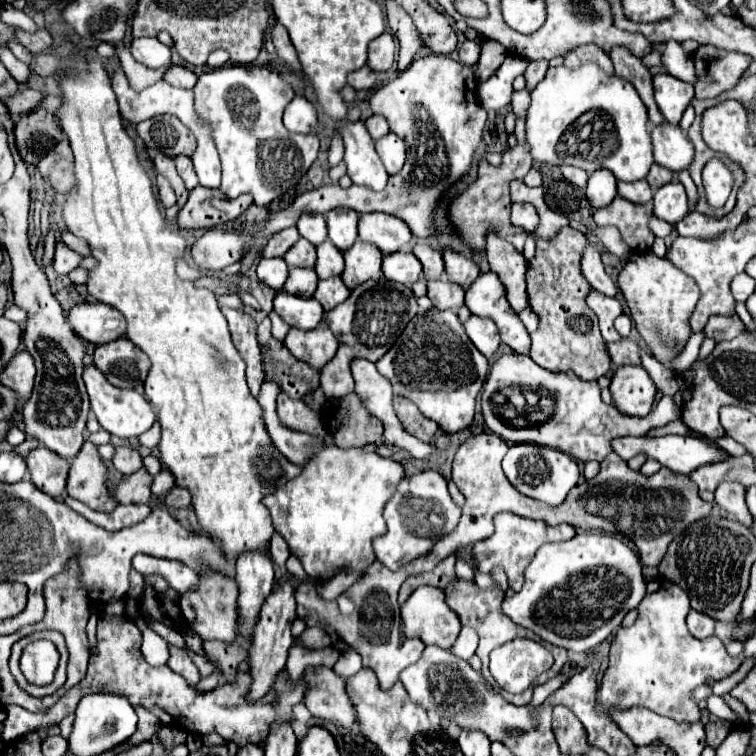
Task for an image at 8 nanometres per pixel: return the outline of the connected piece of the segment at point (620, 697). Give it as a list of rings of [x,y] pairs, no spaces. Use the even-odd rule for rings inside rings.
[[[654,578],[648,582],[646,596],[638,606],[636,622],[620,628],[612,642],[610,666],[598,688],[598,714],[612,720],[612,708],[626,710],[632,706],[646,706],[648,710],[680,724],[700,720],[700,708],[692,698],[692,692],[708,680],[720,682],[736,672],[742,658],[728,656],[724,644],[716,636],[696,640],[686,628],[688,610],[688,594],[678,584],[666,578]]]

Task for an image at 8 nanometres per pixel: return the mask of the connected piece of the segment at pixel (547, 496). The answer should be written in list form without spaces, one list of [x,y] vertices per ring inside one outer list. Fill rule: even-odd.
[[[514,444],[510,446],[508,454],[502,460],[502,470],[510,484],[524,496],[540,500],[550,506],[558,506],[564,502],[568,492],[578,484],[580,470],[578,464],[568,458],[568,454],[546,448],[546,446],[536,446],[536,444]]]

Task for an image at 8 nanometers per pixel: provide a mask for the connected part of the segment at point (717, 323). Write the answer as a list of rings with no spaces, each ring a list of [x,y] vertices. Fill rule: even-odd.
[[[712,316],[704,328],[706,338],[716,340],[716,344],[736,338],[742,332],[742,322],[738,318],[726,318],[726,316]]]

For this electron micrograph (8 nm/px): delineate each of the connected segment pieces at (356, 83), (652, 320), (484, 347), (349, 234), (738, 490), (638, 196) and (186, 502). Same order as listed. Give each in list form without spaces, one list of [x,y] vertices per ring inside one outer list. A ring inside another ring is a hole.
[[[362,66],[348,74],[348,84],[356,90],[370,90],[376,84],[376,72],[370,66]]]
[[[654,252],[632,254],[630,258],[632,260],[624,266],[624,270],[618,276],[618,288],[622,290],[630,306],[632,318],[638,326],[638,332],[648,342],[652,356],[658,358],[658,362],[666,364],[668,360],[676,358],[682,352],[688,336],[691,335],[689,318],[700,298],[698,284],[694,284],[690,276],[674,268],[666,258],[658,258]],[[654,328],[658,328],[658,334],[654,332]],[[658,336],[666,338],[666,346],[660,344]],[[674,340],[676,340],[676,346],[674,346]]]
[[[470,316],[466,320],[466,334],[470,336],[470,340],[474,342],[474,346],[486,356],[486,358],[494,358],[500,346],[500,336],[498,336],[498,328],[490,318],[478,318],[478,316]]]
[[[336,208],[326,214],[326,224],[328,224],[328,238],[332,244],[340,250],[350,248],[358,234],[356,234],[356,224],[358,224],[358,212],[348,210],[348,208]]]
[[[722,482],[722,484],[718,484],[714,498],[716,498],[718,506],[722,510],[726,510],[730,516],[734,516],[738,522],[742,522],[744,526],[752,526],[752,516],[746,508],[744,492],[746,492],[746,488],[738,482]]]
[[[646,180],[638,182],[618,182],[618,196],[634,202],[634,204],[646,204],[652,200],[652,190]]]
[[[180,486],[172,488],[172,490],[168,492],[168,496],[166,496],[166,504],[168,504],[170,508],[188,508],[188,506],[190,506],[190,500],[192,500],[190,492],[188,492],[186,488],[180,488]]]

